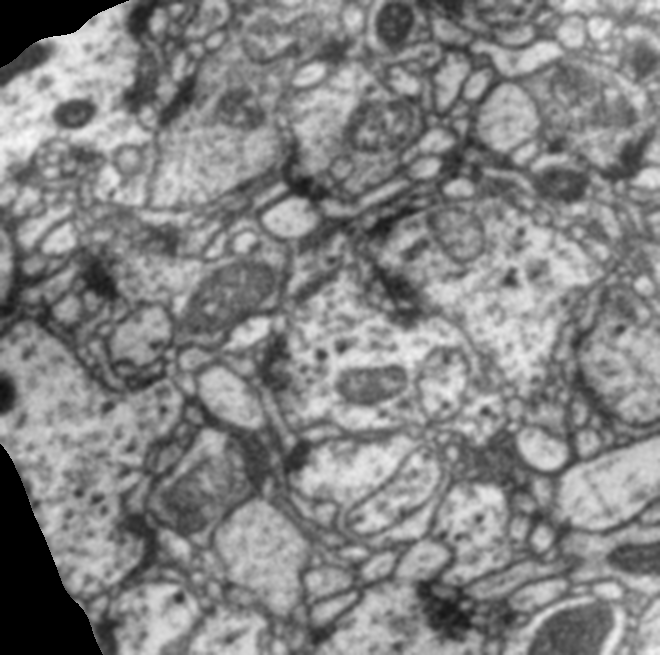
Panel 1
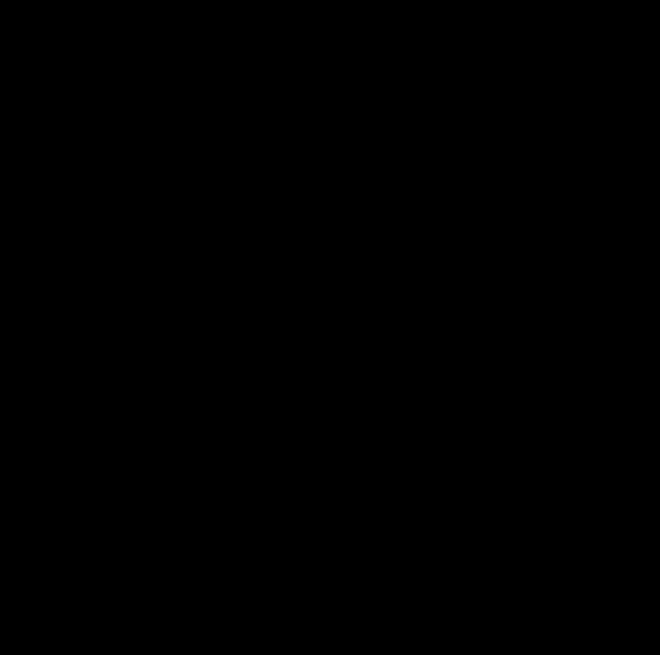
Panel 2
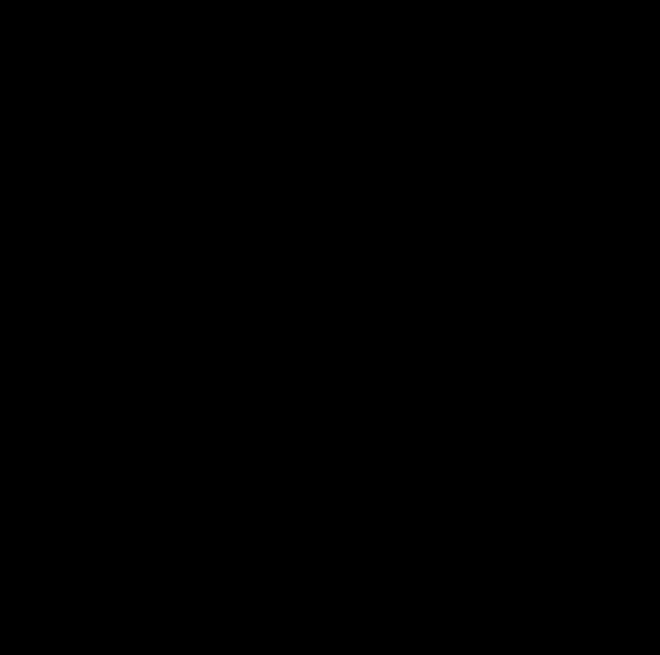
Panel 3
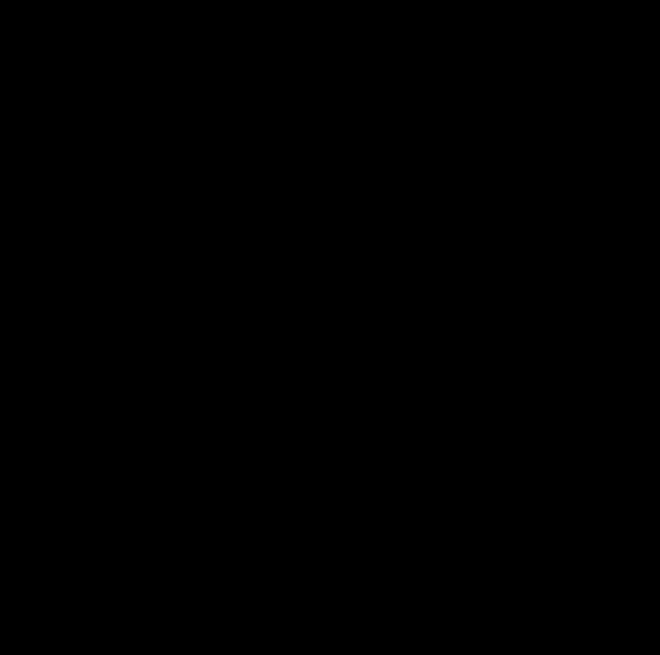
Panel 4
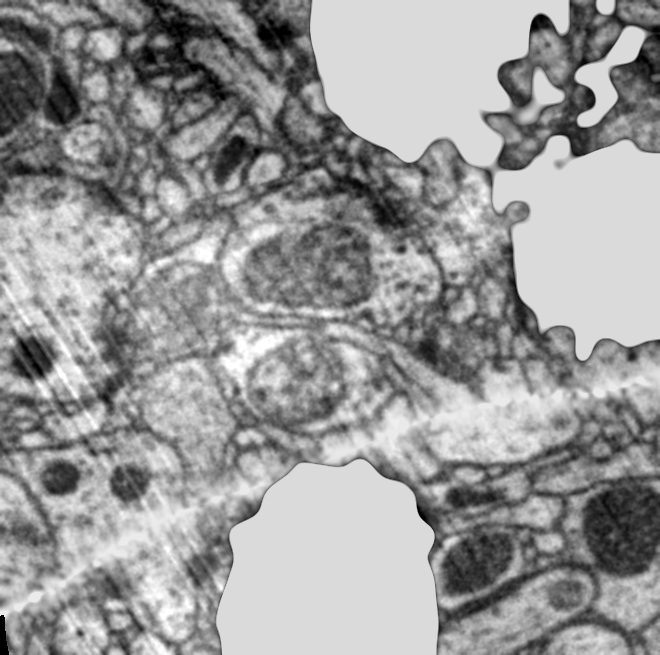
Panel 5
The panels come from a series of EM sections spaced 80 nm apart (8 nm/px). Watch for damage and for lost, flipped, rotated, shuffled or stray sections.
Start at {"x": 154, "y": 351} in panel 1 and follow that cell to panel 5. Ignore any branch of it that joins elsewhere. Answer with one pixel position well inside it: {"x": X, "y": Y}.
{"x": 196, "y": 139}

